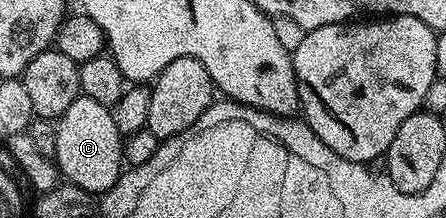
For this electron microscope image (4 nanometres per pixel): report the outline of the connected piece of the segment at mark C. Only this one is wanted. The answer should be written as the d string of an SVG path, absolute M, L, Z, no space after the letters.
M80 95L66 114L55 121L58 134L58 146L54 157L59 175L67 183L78 186L93 194L109 192L118 182L122 171L120 163L124 160L124 144L112 117L113 109L102 102L94 102L94 98Z

